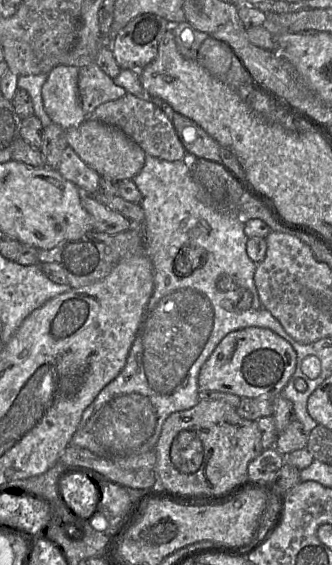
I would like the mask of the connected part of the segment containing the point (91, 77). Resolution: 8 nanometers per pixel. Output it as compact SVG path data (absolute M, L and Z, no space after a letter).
M95 63L84 66L78 73L80 104L88 116L103 103L123 97L127 91L117 86Z

